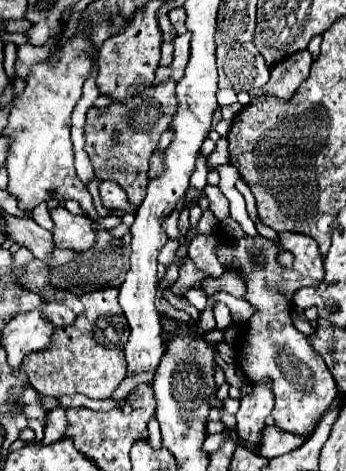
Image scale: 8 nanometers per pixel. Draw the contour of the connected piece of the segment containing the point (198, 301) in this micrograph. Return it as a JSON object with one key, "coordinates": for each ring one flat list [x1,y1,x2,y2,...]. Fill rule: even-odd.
{"coordinates":[[191,289,186,294,186,298,195,308,197,308,200,314,206,309,207,297,203,290]]}

